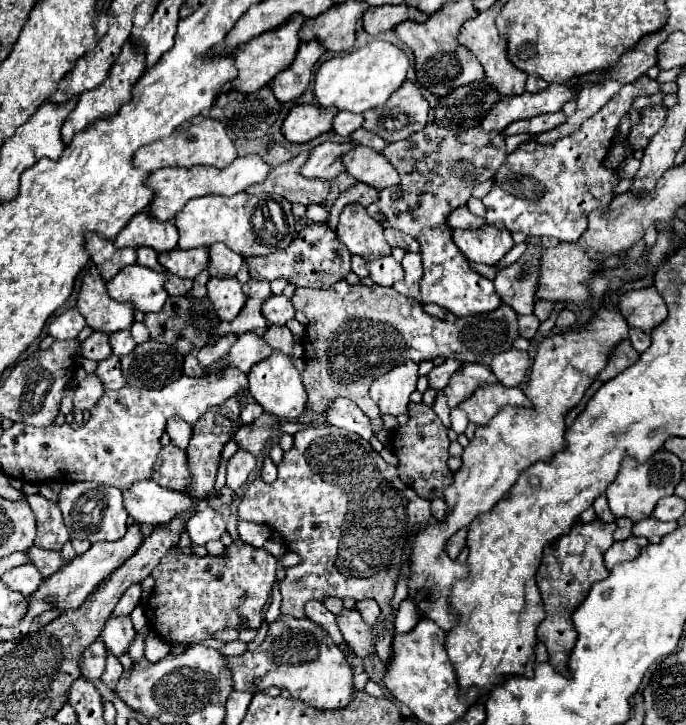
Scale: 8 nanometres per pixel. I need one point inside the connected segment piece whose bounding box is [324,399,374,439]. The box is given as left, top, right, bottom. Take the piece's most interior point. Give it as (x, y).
(342, 413)

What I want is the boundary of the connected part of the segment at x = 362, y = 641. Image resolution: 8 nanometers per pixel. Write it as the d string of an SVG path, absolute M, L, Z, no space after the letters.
M342 609L342 613L336 617L338 627L342 631L344 641L354 649L358 657L366 657L374 651L372 647L372 627L368 627L358 611Z

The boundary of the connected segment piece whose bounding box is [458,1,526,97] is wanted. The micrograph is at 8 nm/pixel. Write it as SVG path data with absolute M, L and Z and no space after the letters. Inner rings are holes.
M498 1L492 9L486 9L478 17L474 17L472 21L466 21L464 27L460 29L460 39L458 41L460 41L460 45L468 47L476 55L476 59L482 63L484 73L486 73L486 83L490 87L494 87L500 97L508 97L508 95L524 93L526 73L520 73L506 57L506 41L504 41L504 37L500 37L496 25L494 25L494 19L500 13L500 7L502 7L502 1Z

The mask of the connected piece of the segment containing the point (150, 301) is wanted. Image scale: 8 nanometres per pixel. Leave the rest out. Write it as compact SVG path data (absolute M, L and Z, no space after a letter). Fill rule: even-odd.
M128 265L118 271L118 275L108 281L108 293L114 301L130 303L142 313L160 311L168 293L164 291L166 271L158 273L148 267Z

